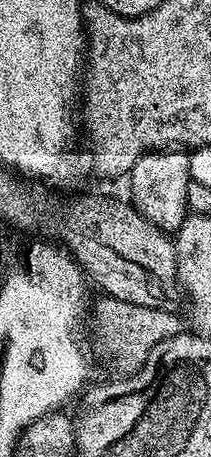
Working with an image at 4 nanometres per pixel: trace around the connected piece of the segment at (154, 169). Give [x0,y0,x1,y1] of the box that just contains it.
[128,149,190,233]

